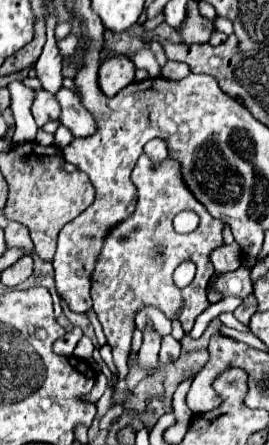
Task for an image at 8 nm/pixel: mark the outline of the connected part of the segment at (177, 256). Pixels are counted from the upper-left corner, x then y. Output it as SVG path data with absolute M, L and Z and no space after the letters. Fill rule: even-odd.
M142 155L132 171L132 181L138 189L136 213L128 217L128 221L122 221L122 225L112 229L112 233L106 237L100 261L96 263L92 275L94 313L104 329L108 345L112 347L120 379L124 379L128 373L126 361L130 355L134 317L140 309L148 305L156 307L168 319L180 319L184 333L190 333L196 317L210 305L206 299L206 285L214 275L210 253L224 243L224 223L214 219L204 205L200 205L192 193L188 193L188 187L180 181L180 165L176 165L176 161L166 159L162 165L152 167L148 155ZM186 209L198 213L200 225L188 235L178 235L172 227L172 219L176 213ZM184 261L192 261L196 265L196 277L180 291L172 281L172 273Z

